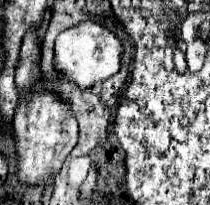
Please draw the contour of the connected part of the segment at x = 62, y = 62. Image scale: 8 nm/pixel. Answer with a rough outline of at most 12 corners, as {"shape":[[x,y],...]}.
{"shape":[[97,22],[57,36],[55,66],[81,88],[119,72],[121,40]]}

